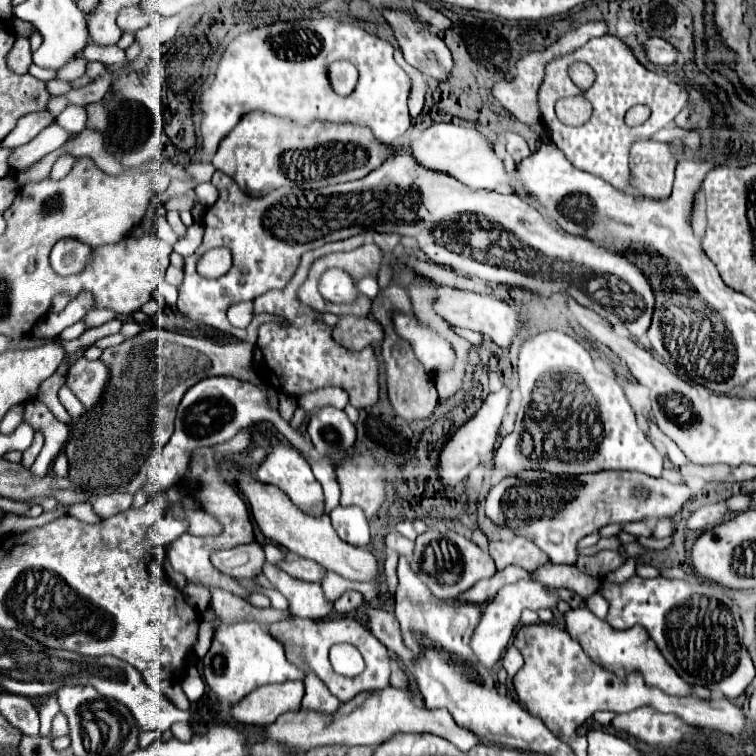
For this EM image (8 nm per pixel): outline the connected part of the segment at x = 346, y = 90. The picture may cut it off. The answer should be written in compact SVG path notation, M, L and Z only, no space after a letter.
M338 61L328 67L328 79L330 79L332 89L338 95L350 95L354 89L354 83L358 79L358 71L354 65L350 65L346 61Z

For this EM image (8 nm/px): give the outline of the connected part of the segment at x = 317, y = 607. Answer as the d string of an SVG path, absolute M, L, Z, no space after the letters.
M266 563L264 575L276 585L276 589L290 601L290 613L306 619L328 617L332 605L324 599L320 583L308 583L290 577L280 567Z

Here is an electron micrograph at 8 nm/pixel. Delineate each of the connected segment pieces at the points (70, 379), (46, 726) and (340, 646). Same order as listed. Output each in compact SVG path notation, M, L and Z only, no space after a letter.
M78 357L68 367L66 385L72 389L72 393L80 399L84 407L92 407L98 403L106 383L108 383L108 367L102 361L88 361L84 357Z
M54 697L46 699L38 710L40 716L40 734L42 736L52 739L51 735L51 723L53 717L58 713L58 702Z
M336 643L332 645L329 652L329 660L336 673L346 675L346 677L356 677L360 675L366 665L360 655L360 651L350 645L350 643Z

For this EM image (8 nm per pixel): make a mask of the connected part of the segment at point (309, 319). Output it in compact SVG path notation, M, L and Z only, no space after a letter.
M320 249L308 251L302 257L296 275L292 277L290 285L284 291L270 291L252 301L254 315L278 313L278 309L282 309L278 317L284 319L274 323L262 323L258 327L258 341L254 345L252 367L264 383L286 393L288 397L298 399L304 393L316 391L320 387L342 387L350 395L350 405L354 405L356 409L366 409L366 407L372 407L380 395L378 359L376 359L374 347L368 345L362 351L350 351L338 345L332 337L332 327L320 319L320 313L312 311L310 307L304 307L304 303L296 299L296 291L304 283L312 261L322 255L324 251Z

